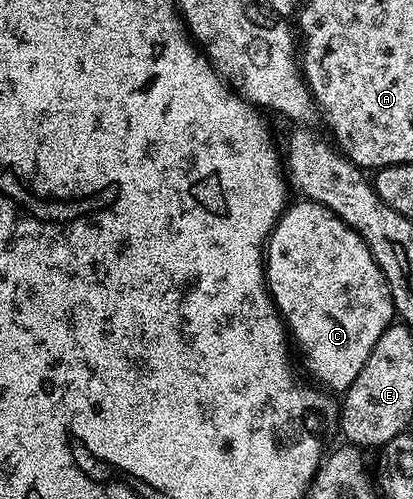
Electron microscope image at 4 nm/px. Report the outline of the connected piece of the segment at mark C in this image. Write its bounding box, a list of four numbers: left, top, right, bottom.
[264,200,396,391]

